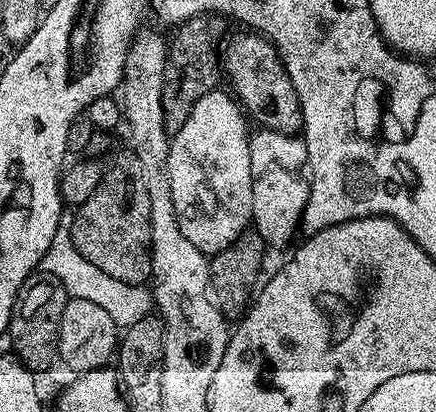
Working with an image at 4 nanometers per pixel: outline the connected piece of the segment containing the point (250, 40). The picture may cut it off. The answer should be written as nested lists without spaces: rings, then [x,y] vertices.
[[[242,32],[246,33],[240,34],[239,37],[231,36],[225,42],[224,52],[220,57],[220,65],[224,70],[225,80],[226,77],[230,80],[229,88],[233,96],[240,102],[249,120],[259,121],[257,124],[261,128],[277,133],[301,134],[304,126],[300,99],[296,95],[296,87],[292,87],[292,79],[288,79],[284,63],[278,58],[278,48],[257,32]]]

